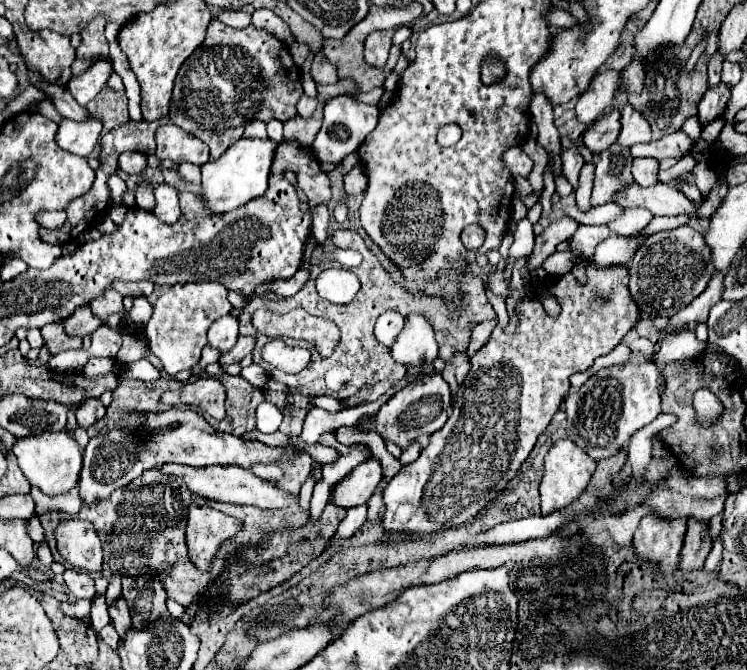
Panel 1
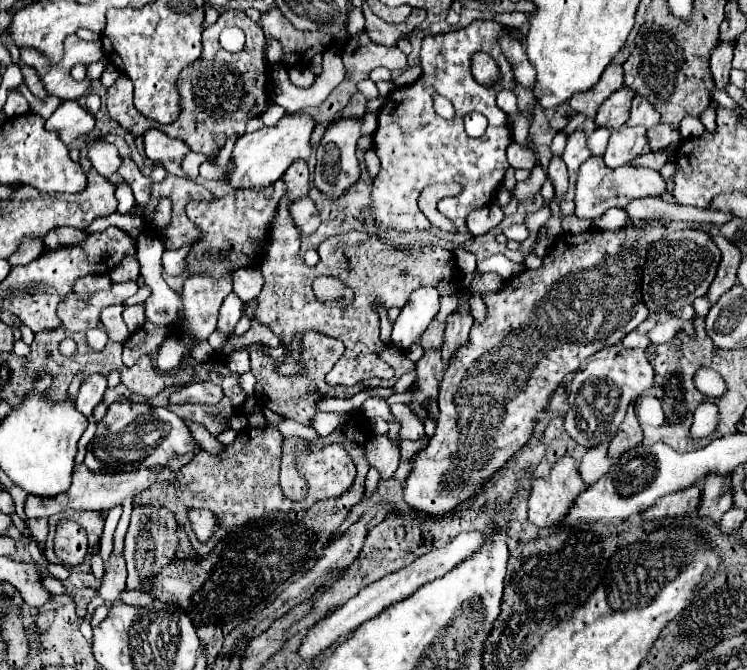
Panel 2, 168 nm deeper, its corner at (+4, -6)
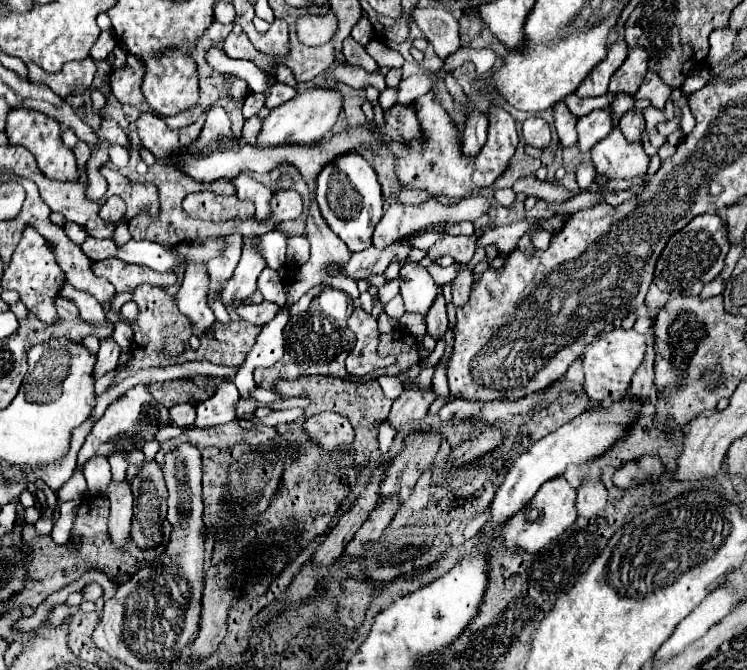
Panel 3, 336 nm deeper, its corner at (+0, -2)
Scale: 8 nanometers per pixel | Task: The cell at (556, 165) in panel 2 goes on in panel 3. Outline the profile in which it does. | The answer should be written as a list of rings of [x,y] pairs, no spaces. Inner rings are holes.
[[[564,103],[554,105],[554,127],[562,147],[570,147],[576,143],[576,123],[578,119],[570,113],[570,109]]]

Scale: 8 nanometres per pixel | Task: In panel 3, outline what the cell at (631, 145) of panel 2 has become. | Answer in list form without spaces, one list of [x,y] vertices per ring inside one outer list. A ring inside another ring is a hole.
[[[632,109],[632,111],[626,111],[620,119],[620,127],[626,135],[626,139],[632,139],[632,141],[642,141],[642,131],[646,129],[644,125],[644,115],[642,111],[638,109]]]

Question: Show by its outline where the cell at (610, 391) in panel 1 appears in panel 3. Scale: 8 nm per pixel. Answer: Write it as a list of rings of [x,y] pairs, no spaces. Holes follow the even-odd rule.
[[[612,329],[602,333],[594,343],[584,351],[584,391],[588,397],[600,405],[604,397],[620,399],[620,393],[630,387],[630,379],[640,367],[646,353],[646,337],[634,329]]]

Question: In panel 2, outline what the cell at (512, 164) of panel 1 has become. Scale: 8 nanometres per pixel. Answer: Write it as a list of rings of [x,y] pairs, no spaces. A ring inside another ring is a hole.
[[[512,143],[512,145],[508,147],[506,155],[508,155],[508,163],[510,163],[514,169],[532,169],[532,167],[534,167],[534,161],[536,161],[532,149],[526,149],[526,147],[518,145],[518,143]]]

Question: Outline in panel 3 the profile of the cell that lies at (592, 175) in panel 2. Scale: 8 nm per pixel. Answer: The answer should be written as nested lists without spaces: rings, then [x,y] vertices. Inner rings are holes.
[[[614,127],[606,139],[600,139],[590,149],[596,173],[604,173],[608,179],[632,179],[646,173],[650,157],[644,153],[642,143],[630,143],[620,127]]]

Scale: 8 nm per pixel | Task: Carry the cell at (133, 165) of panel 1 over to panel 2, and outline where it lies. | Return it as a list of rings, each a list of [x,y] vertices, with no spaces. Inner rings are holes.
[[[104,139],[98,141],[98,143],[92,143],[92,147],[88,151],[88,157],[92,161],[92,167],[104,177],[110,177],[110,175],[118,173],[120,165],[122,165],[122,157],[120,157],[116,145],[112,145]]]

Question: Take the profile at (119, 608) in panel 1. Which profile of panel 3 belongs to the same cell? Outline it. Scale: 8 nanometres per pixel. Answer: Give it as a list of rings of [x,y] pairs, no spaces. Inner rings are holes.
[[[124,479],[122,483],[110,483],[106,497],[110,499],[110,535],[118,549],[130,543],[130,521],[132,521],[132,489]]]

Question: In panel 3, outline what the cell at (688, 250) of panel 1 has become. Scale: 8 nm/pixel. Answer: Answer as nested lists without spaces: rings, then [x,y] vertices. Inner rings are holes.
[[[698,215],[696,219],[692,219],[692,223],[688,223],[688,227],[684,227],[684,231],[668,239],[668,245],[664,247],[656,263],[654,281],[666,293],[674,291],[676,287],[686,289],[688,285],[696,285],[696,283],[700,285],[710,283],[724,269],[724,259],[728,249],[730,243],[726,235],[726,223],[720,219],[720,215]]]

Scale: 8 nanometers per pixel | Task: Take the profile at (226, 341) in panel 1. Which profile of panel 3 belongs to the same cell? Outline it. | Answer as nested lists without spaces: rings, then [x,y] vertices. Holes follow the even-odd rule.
[[[244,237],[244,249],[238,267],[234,269],[234,275],[226,283],[222,291],[222,303],[242,303],[256,291],[256,279],[260,271],[266,267],[264,257],[260,255],[256,247],[256,237]]]

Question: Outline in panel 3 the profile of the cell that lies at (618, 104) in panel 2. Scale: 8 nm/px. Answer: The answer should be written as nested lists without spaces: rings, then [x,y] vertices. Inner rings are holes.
[[[634,47],[628,51],[628,59],[618,67],[618,71],[612,75],[610,81],[610,93],[630,93],[634,95],[644,81],[646,69],[648,69],[648,51],[644,47]]]

